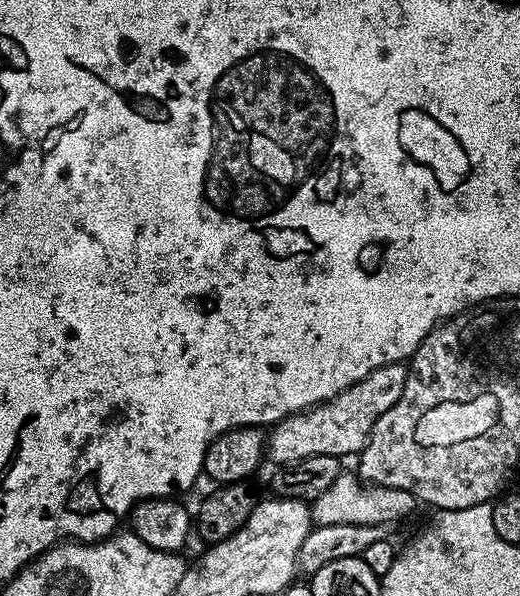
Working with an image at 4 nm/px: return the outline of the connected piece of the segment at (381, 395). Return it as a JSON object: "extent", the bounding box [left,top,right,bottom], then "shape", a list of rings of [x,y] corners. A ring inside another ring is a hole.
{"extent":[266,363,408,466],"shape":[[[403,363],[399,364],[387,364],[386,366],[382,366],[378,370],[374,370],[370,374],[366,374],[365,376],[360,377],[358,382],[354,382],[354,386],[350,386],[349,388],[344,388],[342,390],[342,394],[338,394],[334,398],[330,398],[324,404],[318,404],[315,408],[309,408],[306,412],[297,412],[293,414],[293,416],[285,416],[276,424],[271,425],[270,431],[266,436],[266,456],[270,461],[273,460],[273,465],[279,466],[282,464],[293,464],[294,462],[298,462],[302,458],[310,458],[311,456],[317,456],[318,454],[326,454],[327,456],[339,456],[341,458],[347,458],[347,456],[355,457],[357,454],[364,451],[364,448],[368,445],[368,439],[370,438],[370,434],[372,433],[372,427],[374,426],[374,422],[378,418],[382,418],[382,414],[386,414],[386,410],[390,410],[390,406],[394,406],[394,402],[398,402],[398,398],[402,396],[402,386],[406,384],[406,378],[408,377],[407,367]]]}

